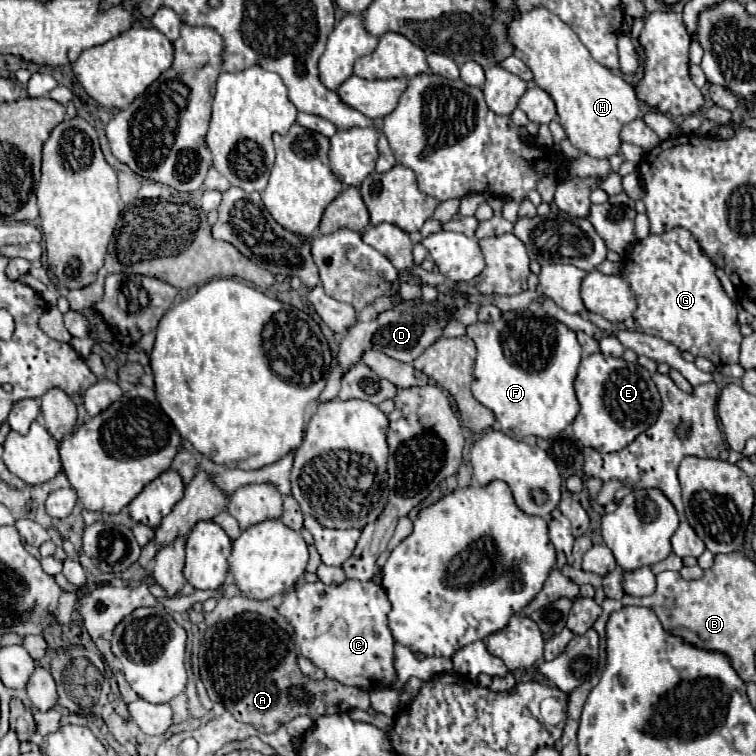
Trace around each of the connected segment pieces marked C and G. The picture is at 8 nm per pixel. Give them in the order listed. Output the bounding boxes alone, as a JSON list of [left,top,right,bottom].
[[279,580,395,690],[621,228,743,366]]

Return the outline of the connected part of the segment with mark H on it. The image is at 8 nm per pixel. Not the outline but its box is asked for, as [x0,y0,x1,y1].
[509,8,641,158]

